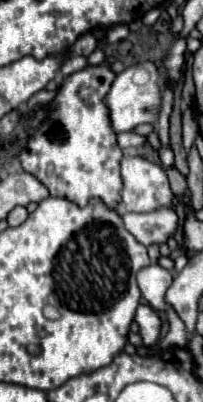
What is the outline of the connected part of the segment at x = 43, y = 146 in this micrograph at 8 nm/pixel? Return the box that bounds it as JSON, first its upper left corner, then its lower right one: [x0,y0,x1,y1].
[20,66,122,208]

